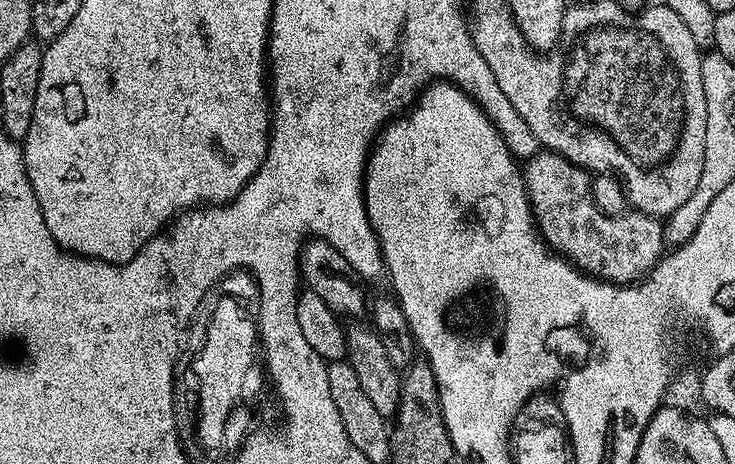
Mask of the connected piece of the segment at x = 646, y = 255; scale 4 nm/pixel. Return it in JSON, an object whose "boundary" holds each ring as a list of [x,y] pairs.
{"boundary":[[[547,150],[537,151],[535,156],[527,157],[526,163],[523,165],[522,175],[524,178],[524,191],[528,194],[528,203],[532,206],[531,217],[534,221],[535,227],[538,229],[538,236],[541,241],[557,257],[563,258],[576,265],[581,272],[596,277],[597,280],[607,280],[609,284],[630,284],[639,281],[649,270],[656,267],[660,263],[662,257],[666,252],[666,245],[664,243],[664,224],[655,216],[647,216],[635,210],[625,211],[623,216],[608,216],[602,210],[598,210],[598,206],[592,197],[592,182],[593,177],[585,170],[580,168],[577,164],[571,164],[564,156],[559,156],[556,152],[549,152]]]}

